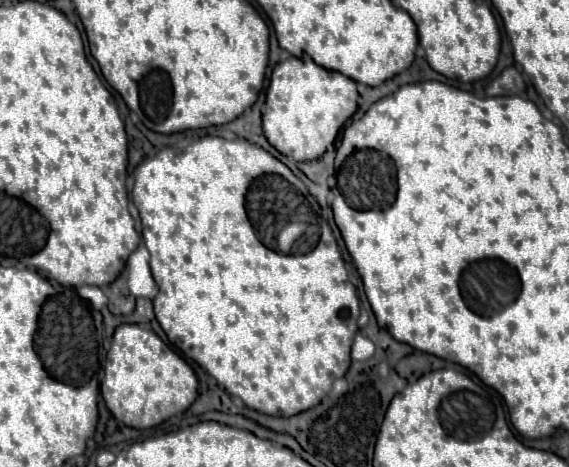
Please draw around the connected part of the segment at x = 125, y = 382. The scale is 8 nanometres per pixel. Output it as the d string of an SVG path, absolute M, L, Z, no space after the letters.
M122 324L116 328L100 392L106 408L118 422L130 428L152 428L170 416L184 412L196 400L196 388L198 380L190 364L152 330L136 324Z

